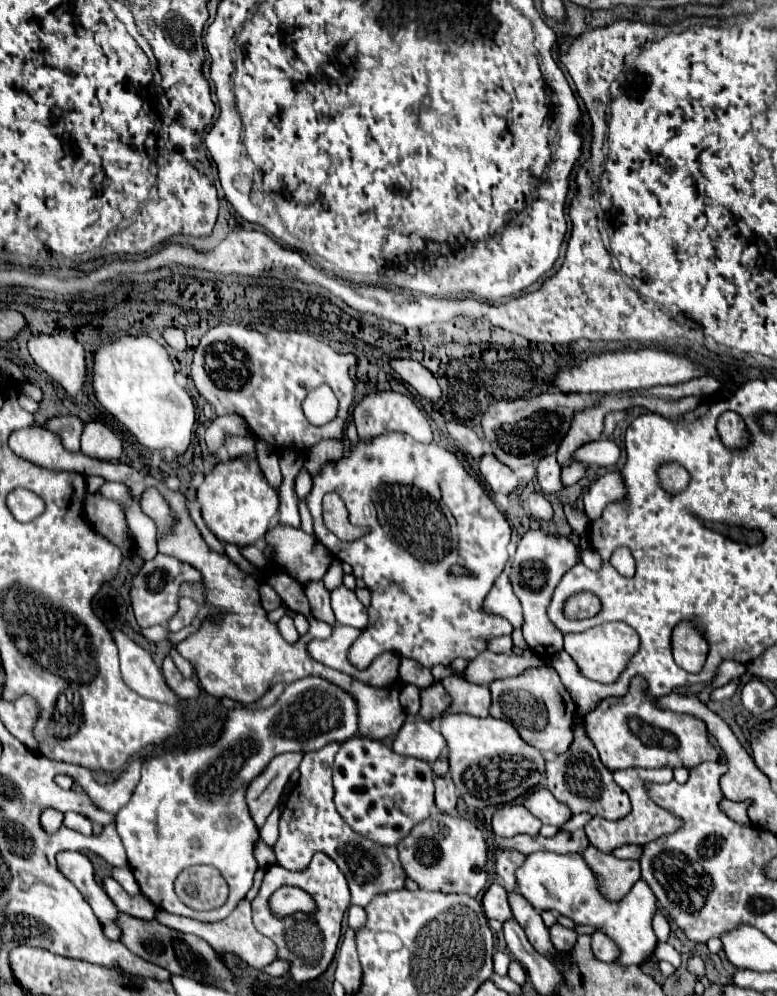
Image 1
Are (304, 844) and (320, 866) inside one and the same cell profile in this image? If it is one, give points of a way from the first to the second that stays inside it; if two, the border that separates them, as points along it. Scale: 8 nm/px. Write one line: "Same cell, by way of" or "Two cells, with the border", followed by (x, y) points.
Two cells, with the border (289, 870), (302, 871), (306, 869), (307, 865), (312, 861), (314, 854), (321, 852), (334, 860), (338, 865), (339, 871), (342, 871), (346, 878)

